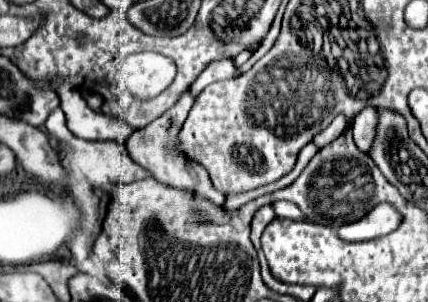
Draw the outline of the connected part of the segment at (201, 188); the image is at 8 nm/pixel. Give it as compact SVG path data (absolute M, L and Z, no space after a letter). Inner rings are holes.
M184 93L180 97L180 101L168 109L164 115L160 115L156 121L152 121L150 125L146 125L146 129L138 129L130 135L128 143L126 143L126 149L128 153L132 155L132 159L146 171L150 171L150 175L154 179L158 179L160 183L166 183L168 187L180 187L180 191L188 191L192 195L198 195L200 199L206 199L210 203L214 203L216 207L224 207L226 211L238 211L238 207L244 207L246 203L254 201L256 197L262 197L262 195L268 195L270 189L268 185L266 187L258 187L254 191L248 191L248 193L240 193L240 195L234 195L234 197L224 197L222 193L218 193L212 183L210 183L210 177L206 175L206 169L194 161L186 161L178 155L174 155L174 145L176 145L176 139L178 139L178 131L182 129L184 121L186 121L186 115L192 107L194 99L190 97L190 93Z

